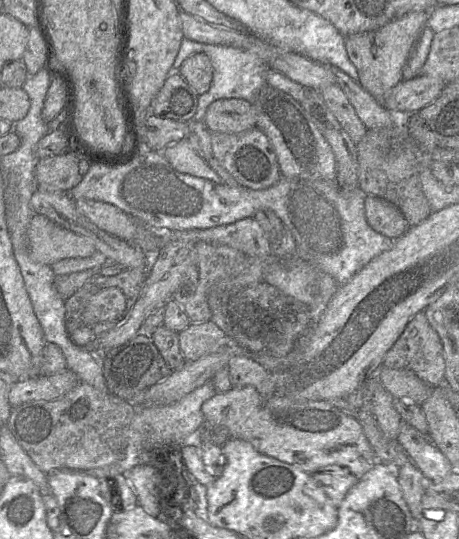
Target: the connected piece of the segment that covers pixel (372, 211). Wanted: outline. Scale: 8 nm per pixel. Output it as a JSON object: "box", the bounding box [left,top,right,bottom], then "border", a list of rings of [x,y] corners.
{"box":[364,196,409,239],"border":[[[367,196],[364,200],[364,211],[370,228],[389,239],[400,238],[409,228],[401,211],[380,198]]]}

